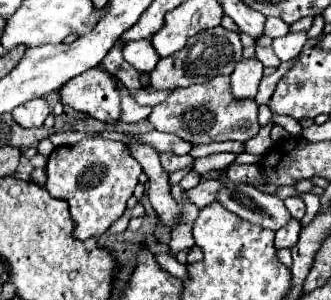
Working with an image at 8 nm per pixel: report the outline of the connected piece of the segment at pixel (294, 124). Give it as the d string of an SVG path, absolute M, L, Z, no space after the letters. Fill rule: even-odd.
M273 114L273 123L282 126L292 136L296 137L302 131L302 126L298 120L290 116L279 116Z

